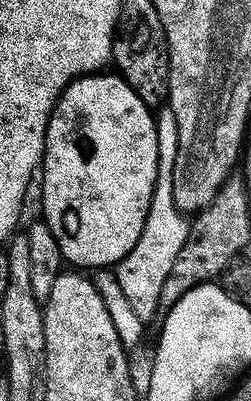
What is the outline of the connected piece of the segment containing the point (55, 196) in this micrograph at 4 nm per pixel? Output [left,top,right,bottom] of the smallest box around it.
[39,70,159,270]

